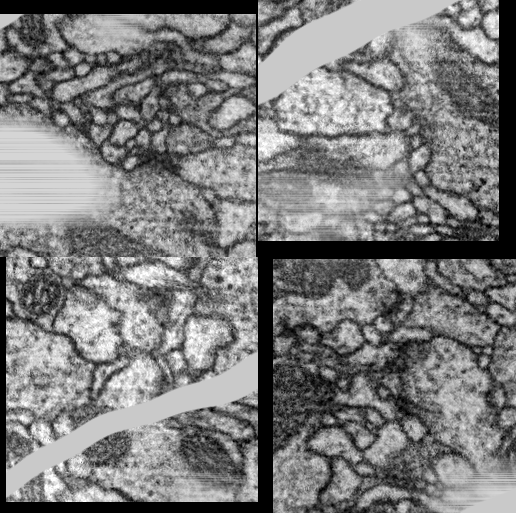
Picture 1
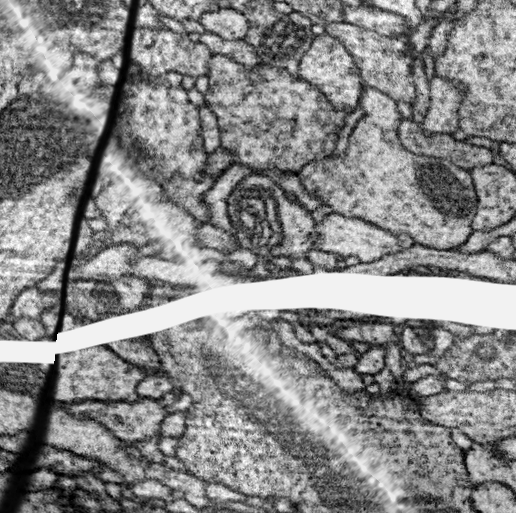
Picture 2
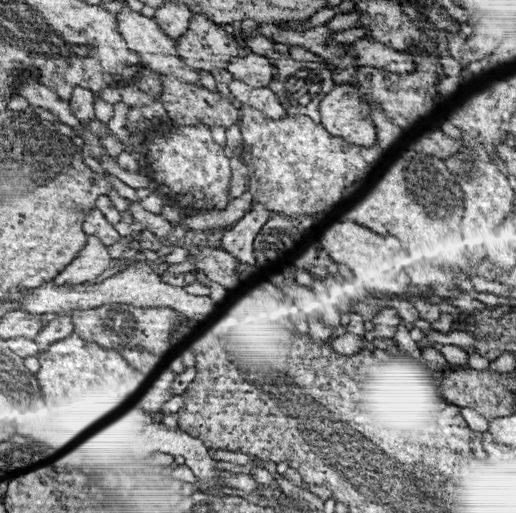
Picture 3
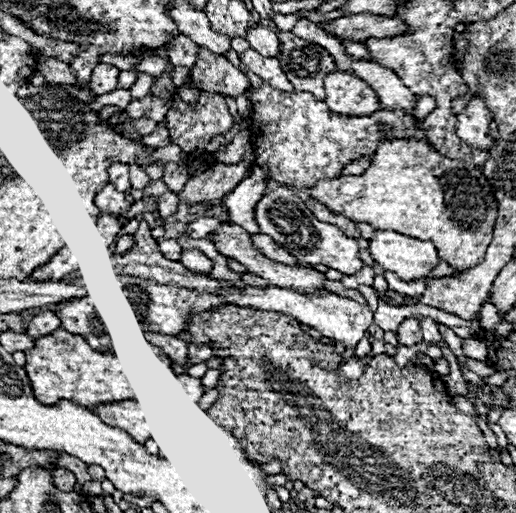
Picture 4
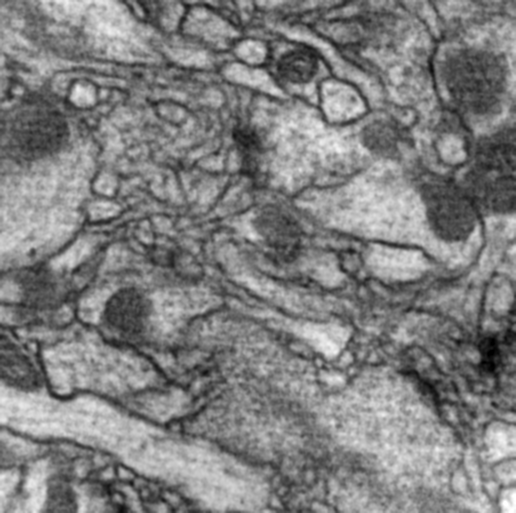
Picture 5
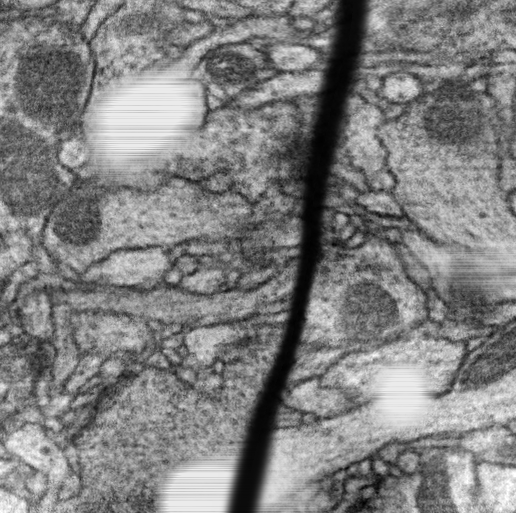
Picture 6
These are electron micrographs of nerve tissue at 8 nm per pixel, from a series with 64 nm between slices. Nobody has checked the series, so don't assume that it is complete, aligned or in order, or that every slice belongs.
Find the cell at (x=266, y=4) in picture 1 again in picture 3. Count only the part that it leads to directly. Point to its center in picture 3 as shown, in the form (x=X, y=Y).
(x=16, y=325)

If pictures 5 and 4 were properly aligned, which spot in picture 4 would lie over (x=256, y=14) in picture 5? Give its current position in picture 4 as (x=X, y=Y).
(x=269, y=6)

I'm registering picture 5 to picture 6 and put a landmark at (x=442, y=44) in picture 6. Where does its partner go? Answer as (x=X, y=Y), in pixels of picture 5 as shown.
(x=50, y=49)

